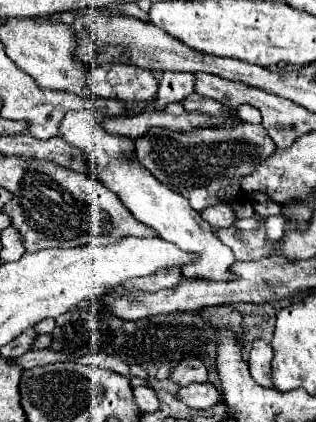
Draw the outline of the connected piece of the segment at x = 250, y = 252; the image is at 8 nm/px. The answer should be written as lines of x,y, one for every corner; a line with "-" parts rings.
254,214
254,218
260,222
258,230
244,230
244,234
236,228
214,228
214,234
232,248
236,260
258,260
262,256
266,256
268,252
264,250
264,238
266,238
266,230
264,230
264,218
260,214

